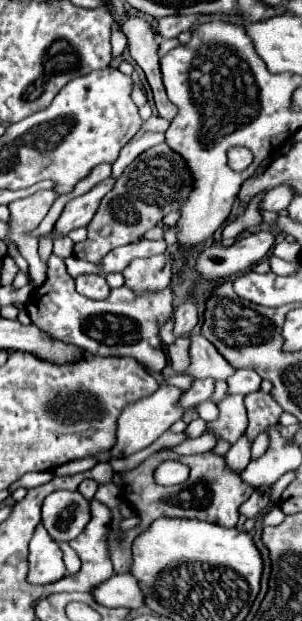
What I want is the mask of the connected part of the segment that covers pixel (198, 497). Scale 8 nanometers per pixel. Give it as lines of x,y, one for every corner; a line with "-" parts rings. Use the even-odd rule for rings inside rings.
170,446
154,452
150,458
146,458
140,466
122,472
122,492
124,492
124,500
136,510
140,524
122,532
122,536
118,538
114,532
108,534
108,550
110,550
110,560
112,566
116,570
116,574
122,572
130,572
130,546
134,536
138,536
140,532
144,532
150,522
154,522
160,516
172,516
172,518
198,518
198,520
206,520
206,522
214,522
220,524
224,528
234,528
238,522
238,506
248,500
254,494
256,488
252,488
250,484
246,484
240,476
240,472
234,472
226,466
224,456
208,450
202,454
192,454
192,456
180,456
176,454
-
162,460
180,460
184,464
190,466
190,476
186,482
182,482
180,486
174,488
166,488
154,482
152,478
152,470
156,468
158,462

